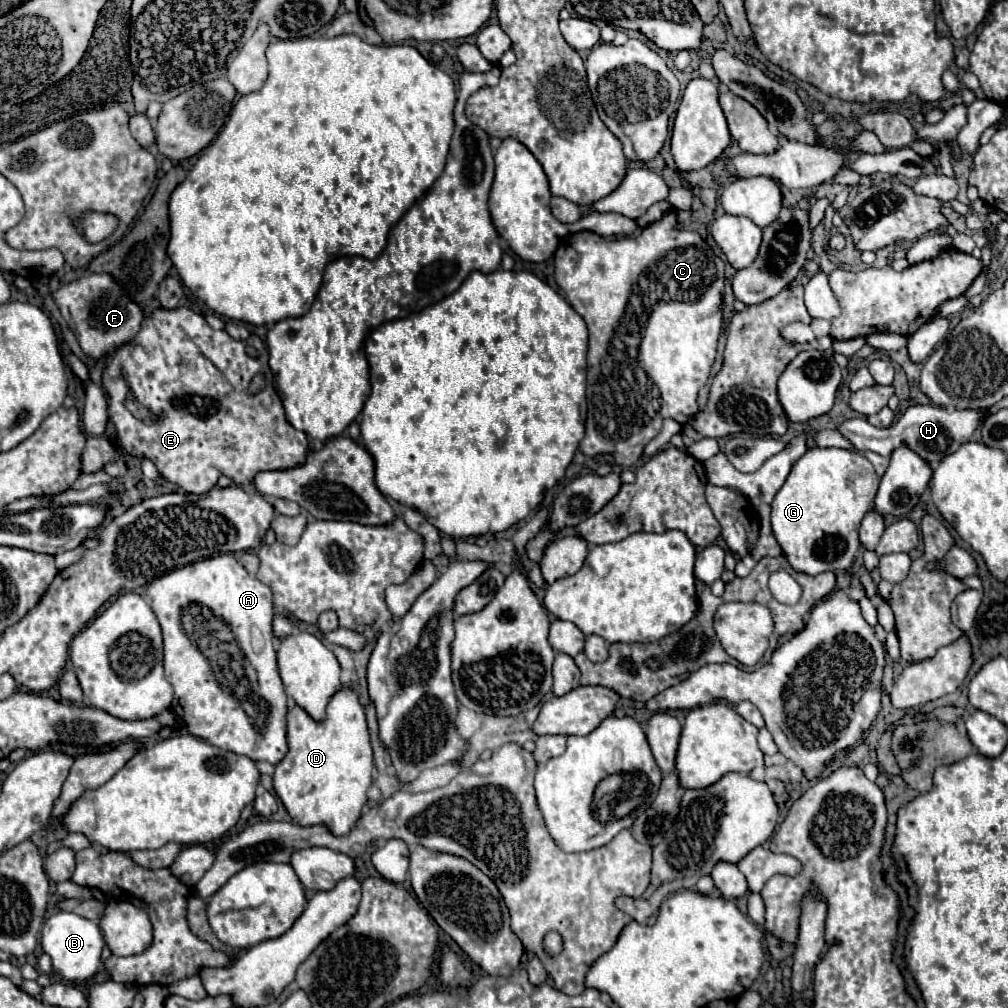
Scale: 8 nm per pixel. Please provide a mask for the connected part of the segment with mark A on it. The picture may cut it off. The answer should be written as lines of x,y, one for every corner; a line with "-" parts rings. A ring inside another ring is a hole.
246,551
239,553
226,552
218,553
214,557
190,563
186,567
180,567
160,579
154,579
152,583
148,583
146,587
146,595
150,599
150,607
154,611
154,615
160,621
162,627
162,635
164,635
164,673
166,679
172,683
174,687
174,713
178,717
184,719
184,725
188,729
188,733
192,733
198,739
208,741
210,745
216,745
220,749
238,753
238,755
246,755
252,761
268,761
272,765
276,765
288,751
286,745
286,693
282,689
282,681
278,675
278,667
276,667
276,651
274,651
274,631
272,631
272,621
274,617
273,594
267,585
264,585
256,577
250,577
248,571
242,567
240,557
-
190,603
202,603
208,605
216,615
220,615
232,629
238,641
240,649
244,652
244,669
246,677
250,679
250,685
254,687
254,695
258,695
262,701
260,705
252,705
252,711
248,713
244,709
244,705
230,705
230,693
224,693
220,689
220,685
216,683
214,673
208,673
208,659
202,657
202,653
192,653
192,647
186,647
186,639
180,627
180,611
184,605

